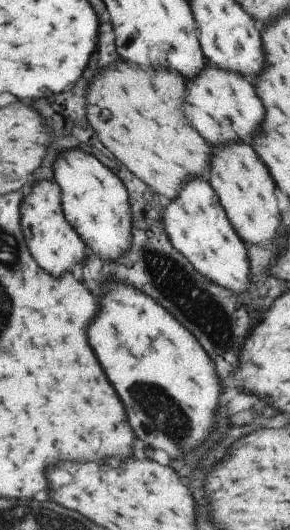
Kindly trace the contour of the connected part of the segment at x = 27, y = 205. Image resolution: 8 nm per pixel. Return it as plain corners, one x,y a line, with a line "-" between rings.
36,181
22,197
19,206
22,231
34,261
52,277
62,277
66,271
72,271
74,263
80,263
87,254
86,243
68,223
61,204
60,187
56,181

